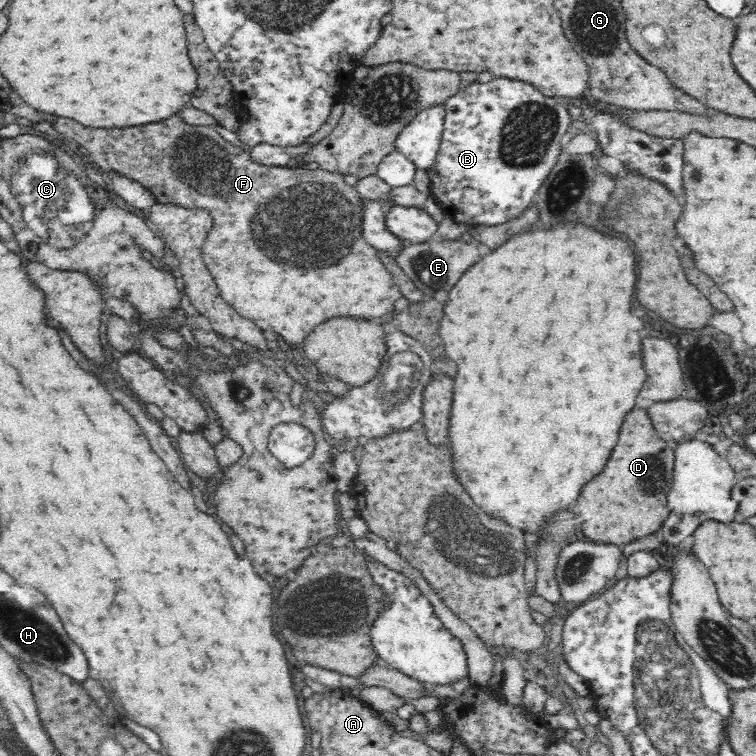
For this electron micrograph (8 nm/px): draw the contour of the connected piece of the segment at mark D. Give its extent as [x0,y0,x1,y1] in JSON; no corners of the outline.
[572,404,675,545]

